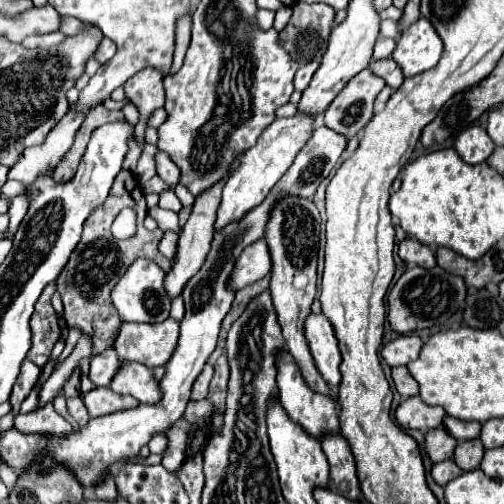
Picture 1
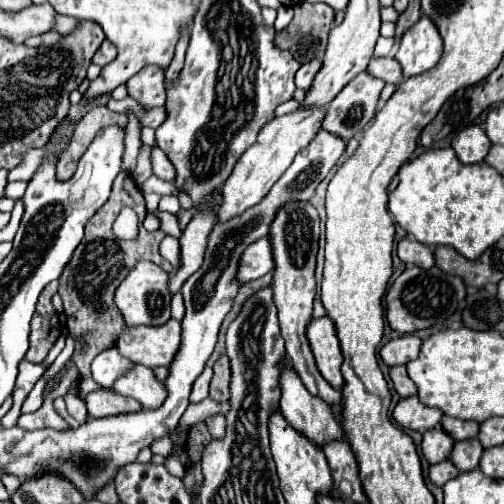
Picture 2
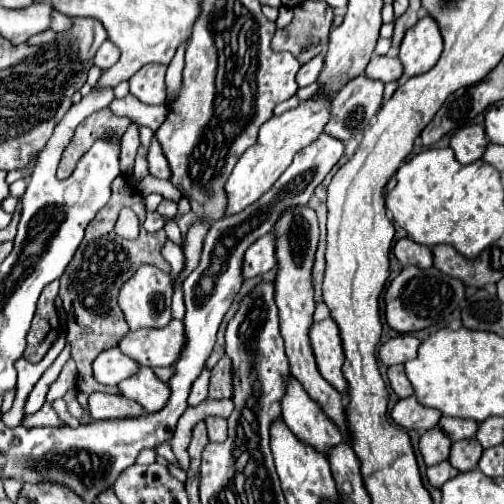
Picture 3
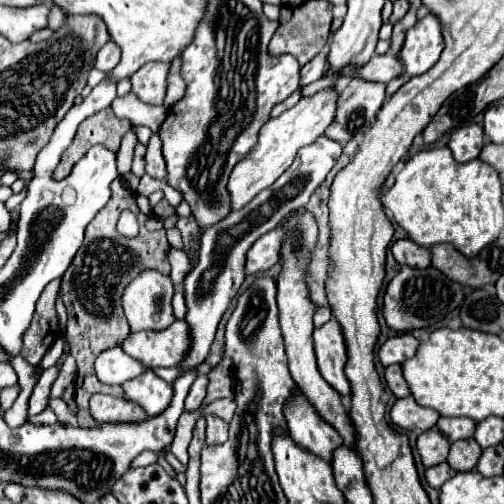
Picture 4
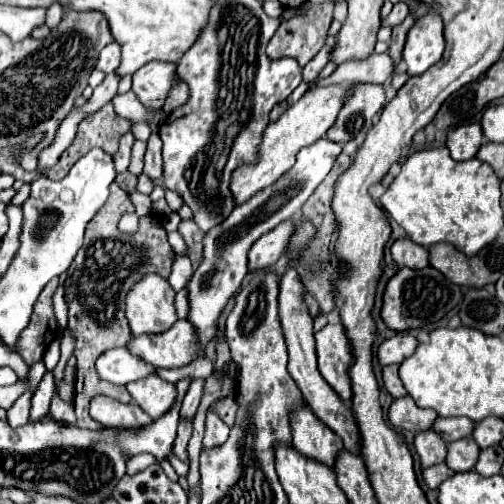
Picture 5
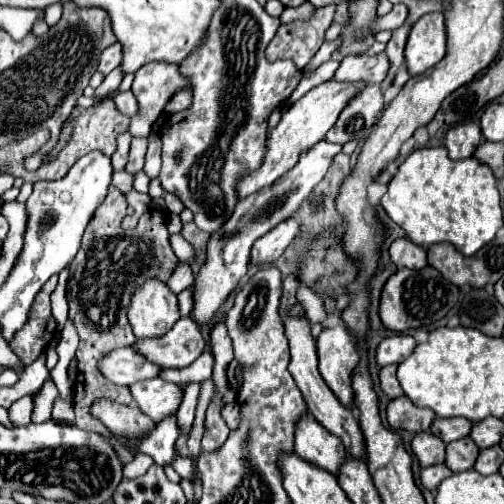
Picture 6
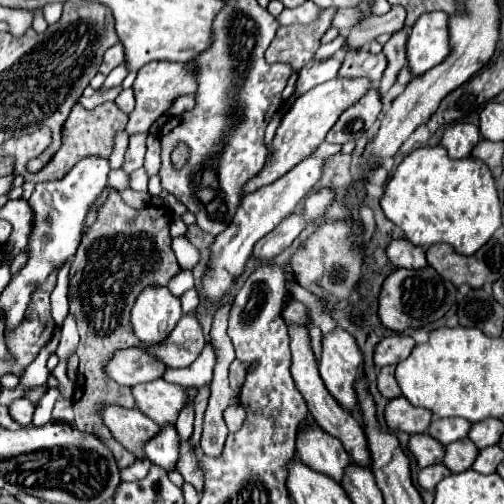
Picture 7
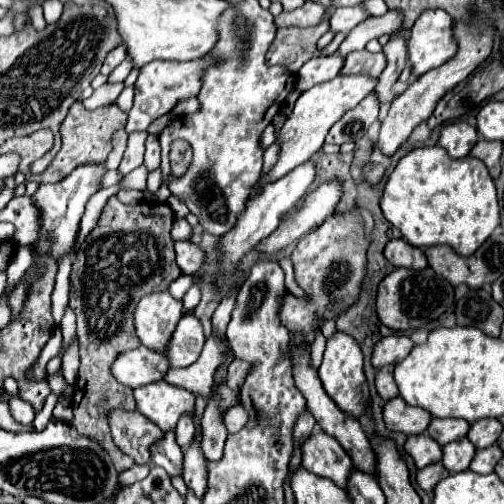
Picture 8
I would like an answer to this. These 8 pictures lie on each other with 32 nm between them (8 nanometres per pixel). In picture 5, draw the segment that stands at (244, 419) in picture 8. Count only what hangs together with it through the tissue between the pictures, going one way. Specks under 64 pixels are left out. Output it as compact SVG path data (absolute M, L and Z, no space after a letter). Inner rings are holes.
M222 398L222 400L216 404L218 416L220 416L228 426L234 426L236 410L238 410L238 404L236 404L232 398Z

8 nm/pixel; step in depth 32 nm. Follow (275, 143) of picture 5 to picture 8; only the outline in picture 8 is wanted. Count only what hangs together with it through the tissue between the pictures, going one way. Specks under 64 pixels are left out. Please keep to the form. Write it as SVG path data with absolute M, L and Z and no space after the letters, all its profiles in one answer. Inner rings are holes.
M338 74L334 80L328 80L328 82L320 82L316 86L312 86L310 90L306 90L292 114L288 116L288 120L284 122L282 130L280 130L280 156L278 156L278 162L274 164L274 168L270 170L270 174L260 180L260 184L266 184L266 182L272 182L280 176L284 176L284 172L290 172L292 168L296 168L298 164L304 164L312 154L316 154L322 144L324 144L324 138L328 134L328 130L348 112L352 110L354 106L358 106L368 94L372 94L374 86L376 86L376 78L372 76L348 76L348 74Z

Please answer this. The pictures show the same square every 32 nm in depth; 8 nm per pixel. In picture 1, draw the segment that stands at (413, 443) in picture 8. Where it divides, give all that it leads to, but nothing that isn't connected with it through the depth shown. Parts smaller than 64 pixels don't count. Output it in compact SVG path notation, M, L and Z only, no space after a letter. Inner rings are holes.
M442 426L428 430L424 440L426 440L424 442L424 450L426 450L426 454L428 454L428 458L432 462L442 462L442 460L452 458L454 448L458 444L452 436L448 436L448 432L444 432Z

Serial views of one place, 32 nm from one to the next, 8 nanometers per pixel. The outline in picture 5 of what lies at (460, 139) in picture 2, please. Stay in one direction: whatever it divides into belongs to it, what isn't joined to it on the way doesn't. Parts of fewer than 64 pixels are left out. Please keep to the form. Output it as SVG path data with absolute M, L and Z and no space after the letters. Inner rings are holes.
M462 124L448 132L446 148L450 150L452 160L468 160L476 156L482 142L484 142L484 134L480 124Z

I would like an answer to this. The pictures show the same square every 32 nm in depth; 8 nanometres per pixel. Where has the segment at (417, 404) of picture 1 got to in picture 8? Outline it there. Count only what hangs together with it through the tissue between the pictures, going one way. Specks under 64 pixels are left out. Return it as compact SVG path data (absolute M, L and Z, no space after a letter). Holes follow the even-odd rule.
M396 396L384 406L384 424L390 432L422 434L430 424L430 416L422 408L408 406Z

